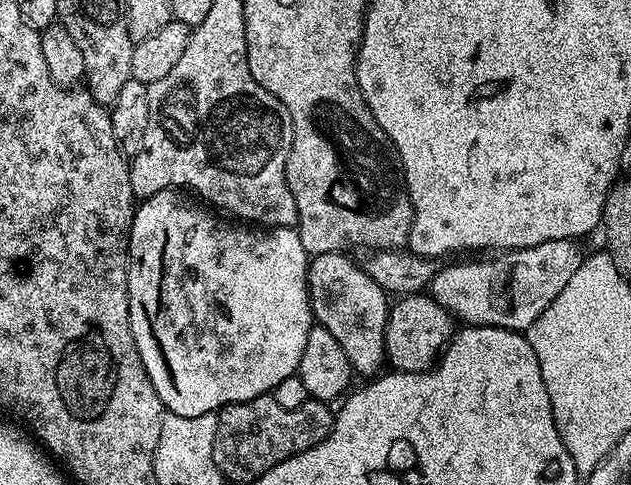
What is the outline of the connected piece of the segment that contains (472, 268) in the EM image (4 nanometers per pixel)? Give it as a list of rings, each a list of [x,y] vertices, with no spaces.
[[[576,240],[538,242],[538,246],[496,254],[493,260],[464,258],[461,264],[441,267],[430,285],[430,295],[457,321],[468,326],[481,324],[524,332],[562,294],[574,270],[584,261]]]

